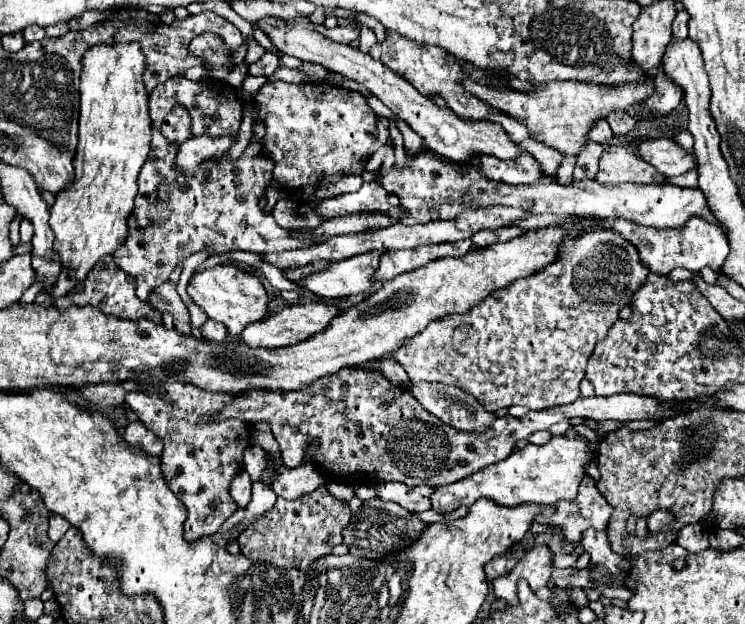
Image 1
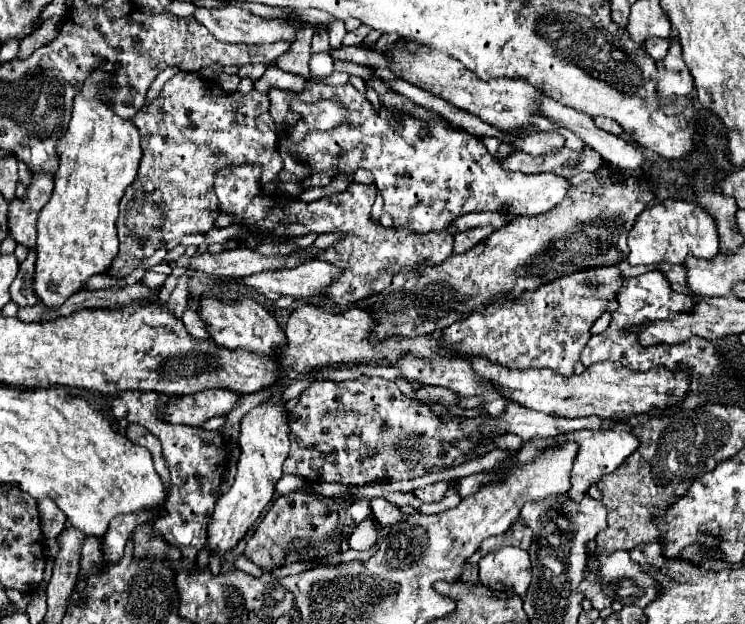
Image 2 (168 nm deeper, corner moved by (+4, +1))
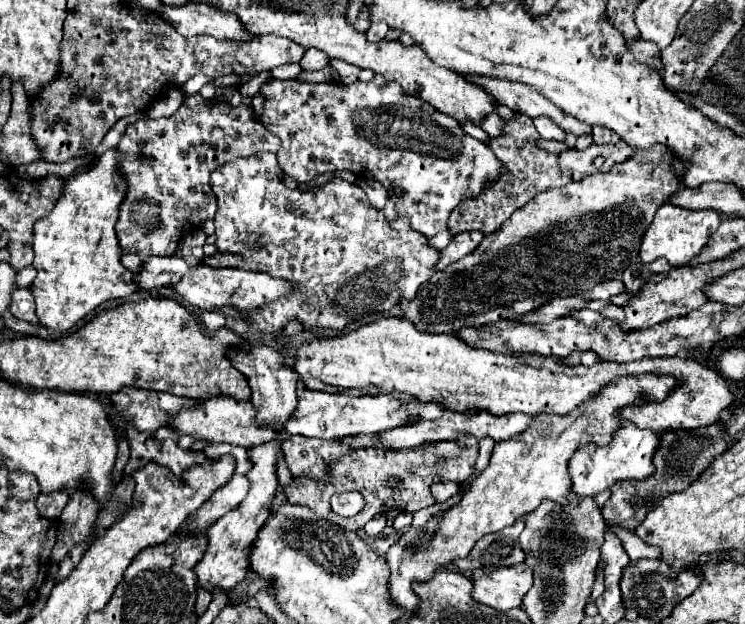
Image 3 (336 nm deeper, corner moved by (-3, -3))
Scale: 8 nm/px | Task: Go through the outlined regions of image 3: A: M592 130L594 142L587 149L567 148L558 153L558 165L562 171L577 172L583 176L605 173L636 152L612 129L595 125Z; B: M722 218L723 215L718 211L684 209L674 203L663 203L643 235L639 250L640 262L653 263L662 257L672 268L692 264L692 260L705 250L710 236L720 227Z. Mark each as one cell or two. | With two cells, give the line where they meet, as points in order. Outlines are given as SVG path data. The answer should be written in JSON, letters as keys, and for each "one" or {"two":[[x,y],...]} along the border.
{"A":{"two":[[621,140],[613,143],[593,142]]},"B":"one"}

